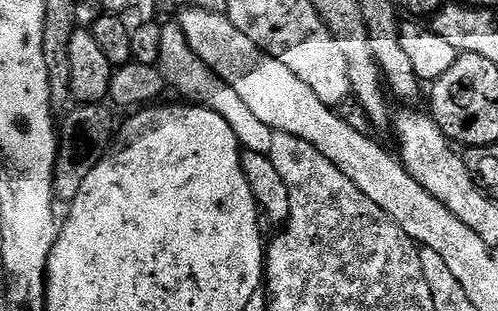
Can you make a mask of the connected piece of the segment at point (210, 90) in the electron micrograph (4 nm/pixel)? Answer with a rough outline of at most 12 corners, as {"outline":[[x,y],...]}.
{"outline":[[185,35],[161,38],[158,66],[192,104],[221,114],[244,150],[269,153],[270,132]]}

